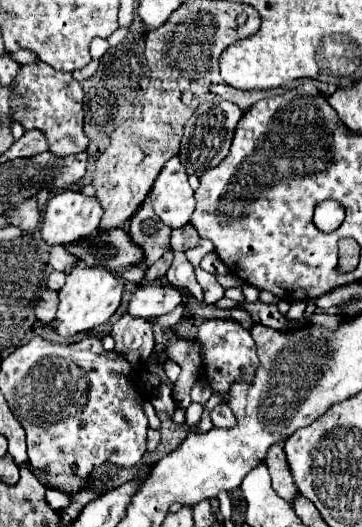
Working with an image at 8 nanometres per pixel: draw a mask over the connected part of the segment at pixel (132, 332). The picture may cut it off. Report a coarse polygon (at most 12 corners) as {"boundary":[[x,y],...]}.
{"boundary":[[122,314],[110,334],[114,350],[144,362],[154,336],[144,318]]}

